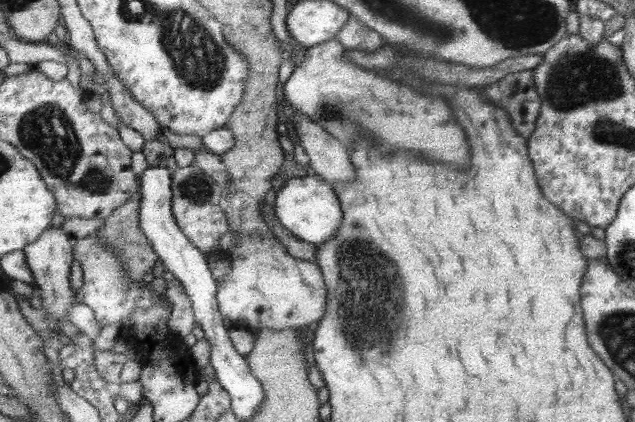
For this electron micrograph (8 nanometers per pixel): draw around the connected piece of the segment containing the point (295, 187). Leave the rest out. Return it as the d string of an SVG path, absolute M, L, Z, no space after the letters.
M318 176L294 177L287 180L275 196L275 216L294 237L316 246L334 238L344 220L341 200L330 181Z

